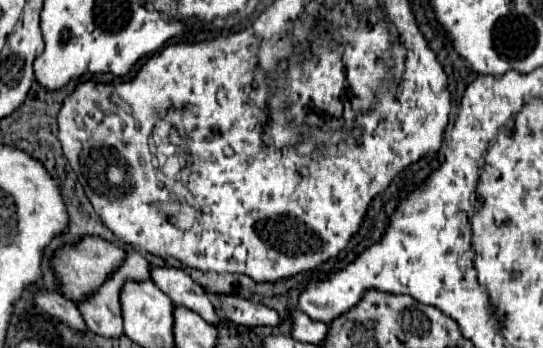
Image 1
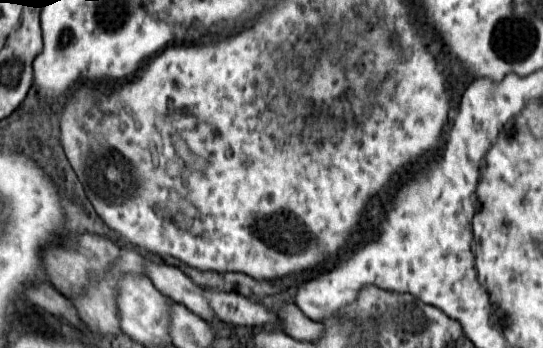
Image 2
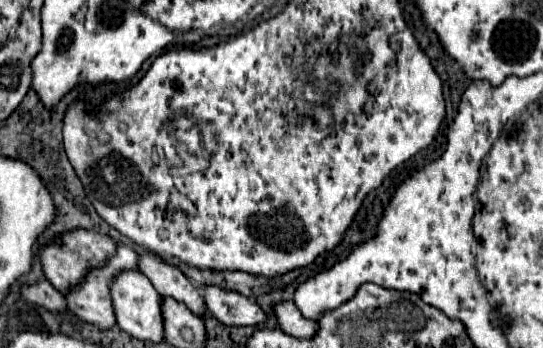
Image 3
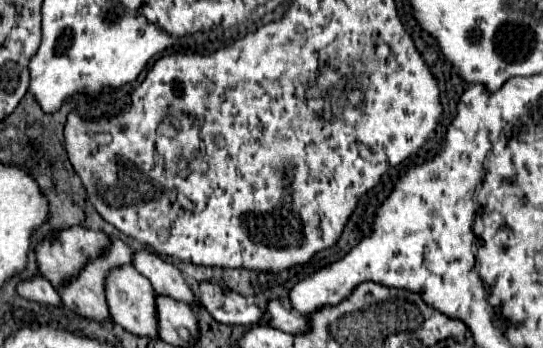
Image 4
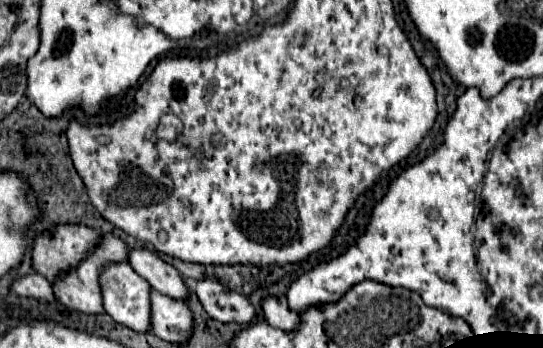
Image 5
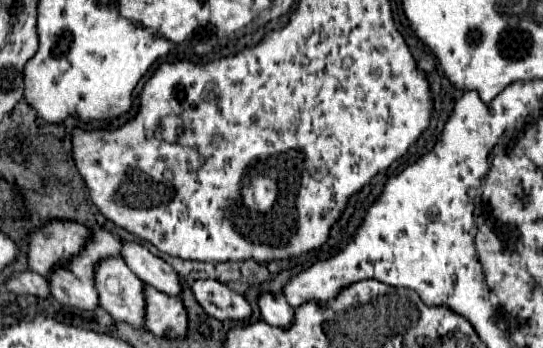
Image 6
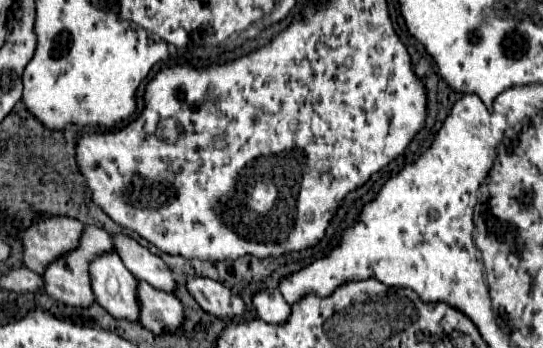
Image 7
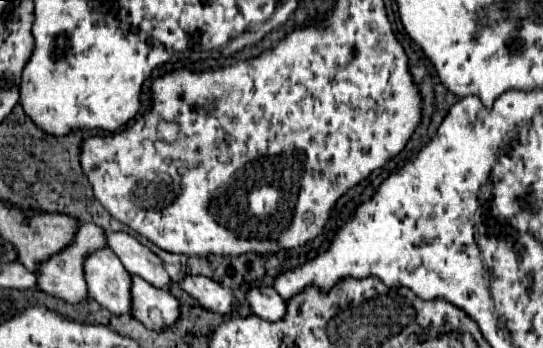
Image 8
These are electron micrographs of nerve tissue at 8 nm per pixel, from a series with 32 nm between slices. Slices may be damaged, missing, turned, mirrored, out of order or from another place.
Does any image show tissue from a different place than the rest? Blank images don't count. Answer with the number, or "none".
none

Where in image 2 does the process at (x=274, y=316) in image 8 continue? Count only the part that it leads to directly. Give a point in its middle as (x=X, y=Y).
(x=297, y=326)

